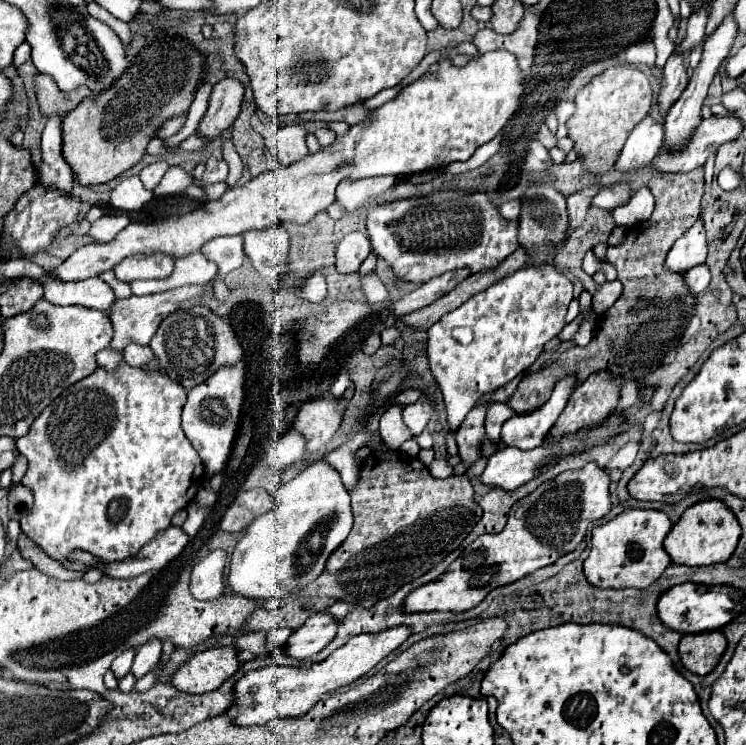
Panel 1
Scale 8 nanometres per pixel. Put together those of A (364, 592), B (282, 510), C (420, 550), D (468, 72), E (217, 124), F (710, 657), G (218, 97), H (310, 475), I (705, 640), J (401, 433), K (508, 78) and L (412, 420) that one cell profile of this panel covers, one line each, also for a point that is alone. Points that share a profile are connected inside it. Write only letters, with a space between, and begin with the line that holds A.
A C
B H
D K
E G
F I
J
L

